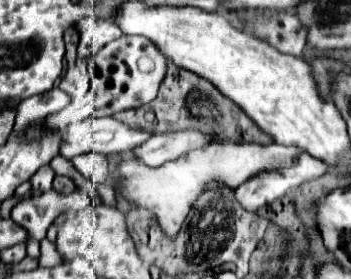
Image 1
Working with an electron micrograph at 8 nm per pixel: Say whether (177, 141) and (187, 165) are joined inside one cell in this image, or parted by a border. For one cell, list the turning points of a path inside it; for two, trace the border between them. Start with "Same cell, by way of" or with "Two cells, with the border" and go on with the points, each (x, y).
Two cells, with the border (144, 163), (150, 168), (159, 168), (168, 162), (182, 158), (188, 152), (193, 152), (198, 150), (198, 148), (207, 146), (210, 142)

